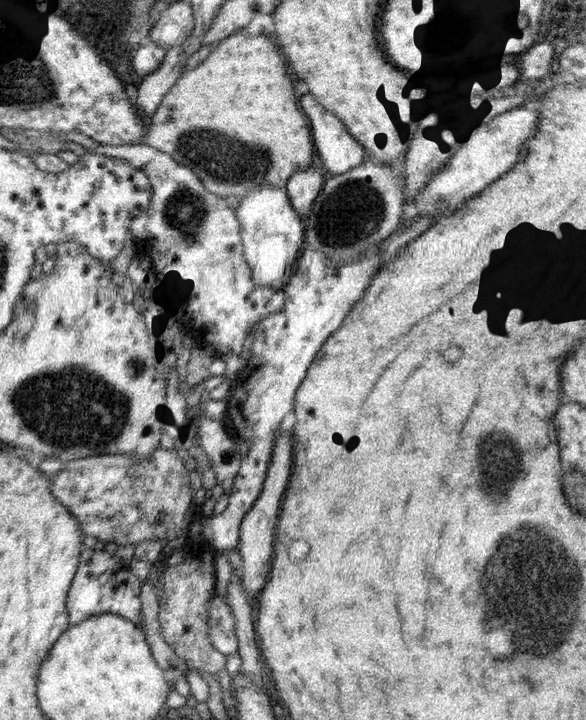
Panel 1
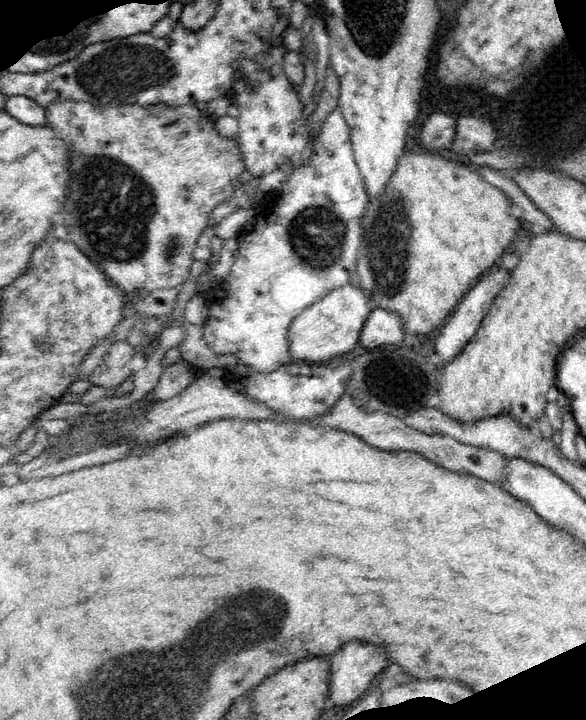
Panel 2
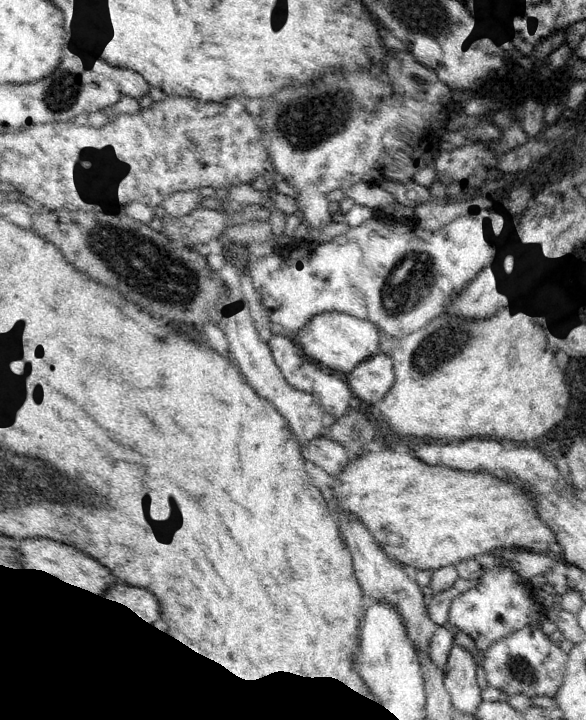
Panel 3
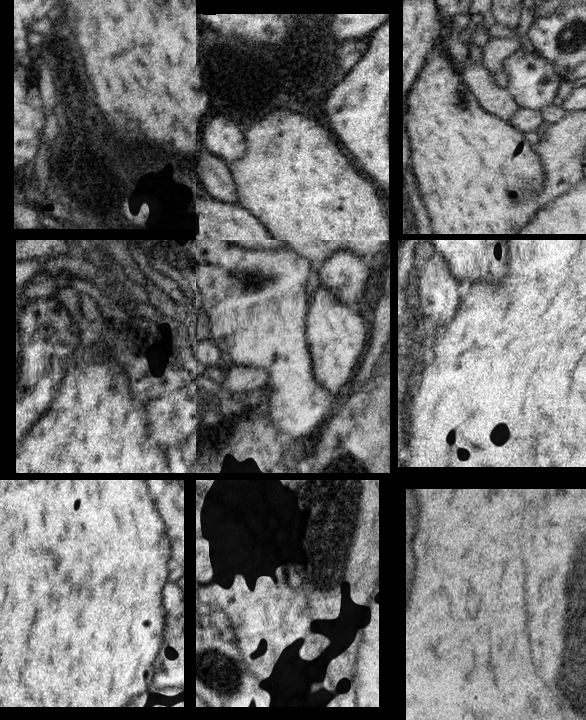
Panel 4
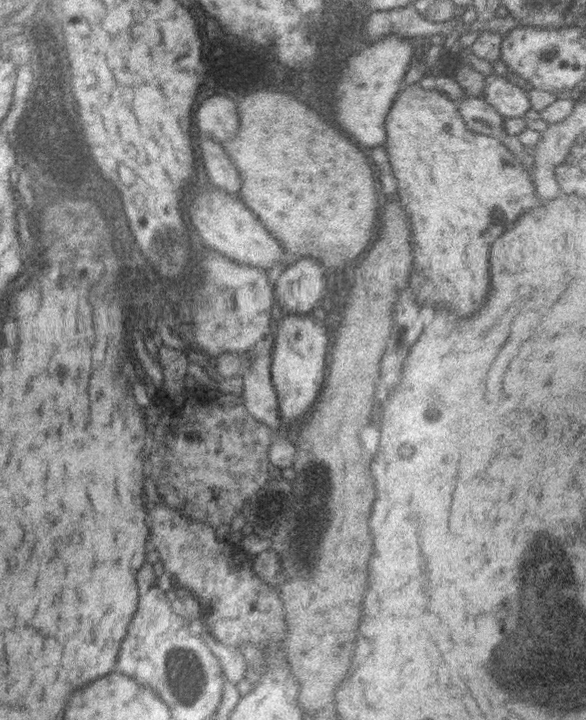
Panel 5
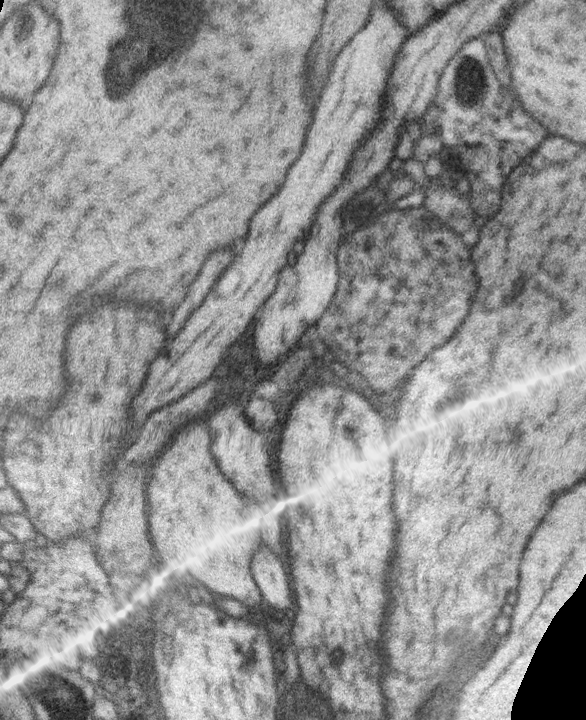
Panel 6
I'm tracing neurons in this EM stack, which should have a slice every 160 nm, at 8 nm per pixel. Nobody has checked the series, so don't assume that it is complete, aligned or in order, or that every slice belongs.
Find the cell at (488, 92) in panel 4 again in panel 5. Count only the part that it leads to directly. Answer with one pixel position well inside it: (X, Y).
(478, 115)

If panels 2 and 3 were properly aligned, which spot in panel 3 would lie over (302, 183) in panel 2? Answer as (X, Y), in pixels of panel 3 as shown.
(452, 228)

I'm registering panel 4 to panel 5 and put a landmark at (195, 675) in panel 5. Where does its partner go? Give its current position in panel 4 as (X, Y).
(236, 685)

